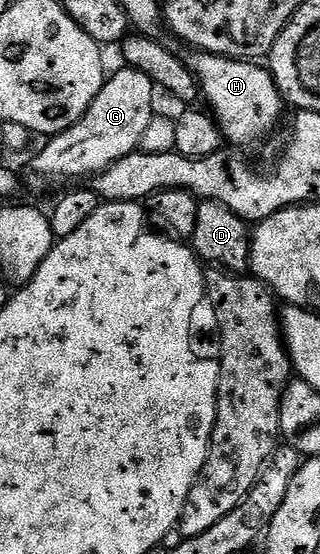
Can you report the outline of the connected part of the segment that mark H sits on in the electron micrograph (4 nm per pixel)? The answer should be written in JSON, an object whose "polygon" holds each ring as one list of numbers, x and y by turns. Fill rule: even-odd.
{"polygon":[[189,51,186,54,184,63,197,78,200,96,203,101,205,97,204,104,208,112,213,114,222,138,230,146,257,145,280,123,281,112,287,109,287,102,264,64,200,51]]}

